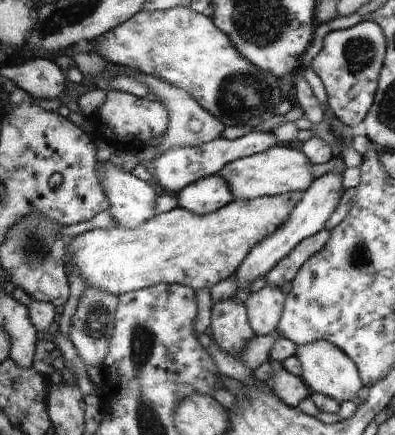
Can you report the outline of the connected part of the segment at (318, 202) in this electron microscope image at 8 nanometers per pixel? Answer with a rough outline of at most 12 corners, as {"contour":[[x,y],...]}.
{"contour":[[342,175],[316,178],[286,222],[237,270],[238,288],[266,276],[326,227],[348,194]]}

